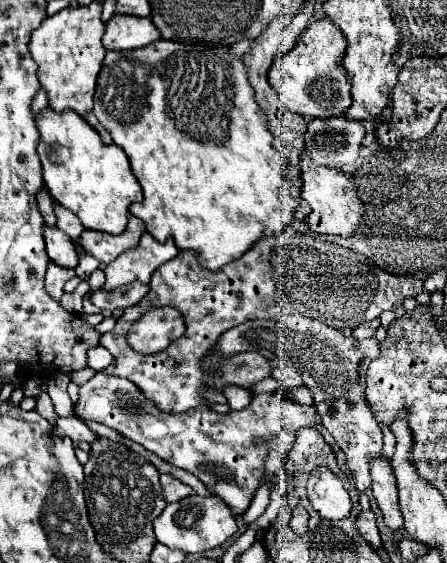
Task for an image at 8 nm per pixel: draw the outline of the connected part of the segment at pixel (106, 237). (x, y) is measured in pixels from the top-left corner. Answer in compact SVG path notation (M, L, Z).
M130 216L130 222L128 222L124 234L112 236L112 234L102 234L102 232L94 232L94 230L84 230L80 236L80 242L82 242L84 250L90 256L94 256L98 262L110 264L122 252L138 246L138 240L144 234L144 230L146 228L144 228L142 220L136 216Z

